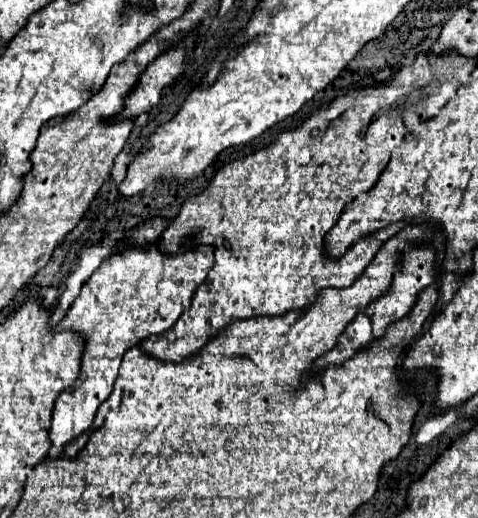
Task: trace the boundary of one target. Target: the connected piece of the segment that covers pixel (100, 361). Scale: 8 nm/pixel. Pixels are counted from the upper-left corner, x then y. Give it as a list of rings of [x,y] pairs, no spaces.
[[[152,245],[148,249],[128,249],[122,255],[112,255],[106,259],[98,271],[84,283],[80,295],[68,309],[66,317],[56,325],[56,331],[76,331],[84,339],[84,353],[82,353],[82,367],[80,367],[80,377],[76,383],[62,391],[52,413],[52,427],[50,427],[50,451],[48,457],[62,457],[64,445],[74,441],[78,435],[88,431],[92,427],[96,409],[100,403],[112,393],[112,385],[118,375],[118,367],[122,363],[122,355],[144,341],[150,335],[160,335],[168,331],[178,317],[190,307],[190,299],[196,291],[196,287],[206,279],[208,271],[212,269],[214,257],[210,255],[212,247],[196,247],[186,251],[184,255],[160,255],[158,245]]]

